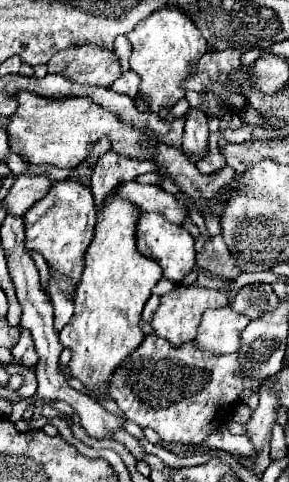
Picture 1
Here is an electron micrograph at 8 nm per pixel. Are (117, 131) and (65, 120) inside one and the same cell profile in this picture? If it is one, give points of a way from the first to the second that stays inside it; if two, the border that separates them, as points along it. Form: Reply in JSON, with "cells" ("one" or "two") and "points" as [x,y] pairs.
{"cells":"one","points":[[91,124]]}

